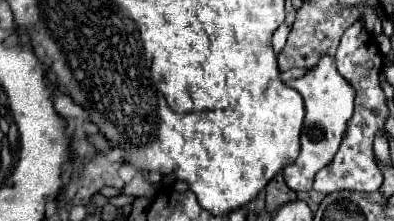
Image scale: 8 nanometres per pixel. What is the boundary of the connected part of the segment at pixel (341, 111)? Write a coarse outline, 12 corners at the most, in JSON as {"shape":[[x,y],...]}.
{"shape":[[333,57],[287,85],[303,95],[293,191],[311,191],[353,117],[355,91]]}

